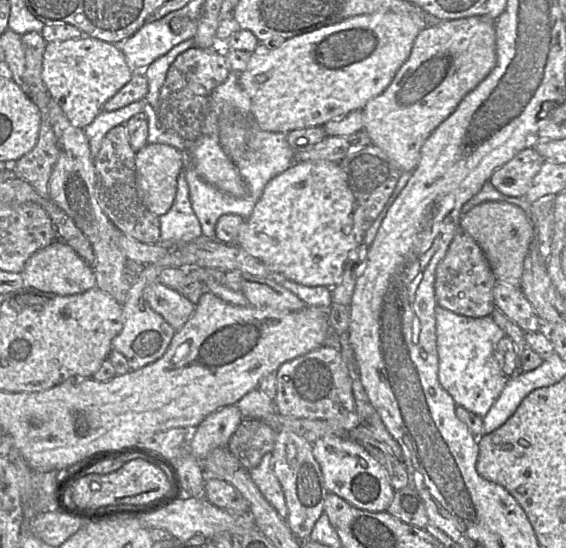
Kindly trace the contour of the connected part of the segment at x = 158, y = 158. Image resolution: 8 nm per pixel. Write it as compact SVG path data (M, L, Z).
M147 143L135 153L135 179L143 205L160 217L171 208L177 189L177 178L183 168L183 155L167 144Z

